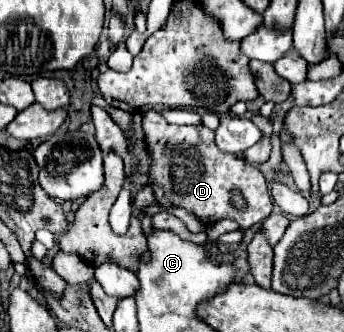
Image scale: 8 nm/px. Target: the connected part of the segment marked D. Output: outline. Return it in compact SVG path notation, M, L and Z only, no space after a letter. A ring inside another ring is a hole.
M148 110L142 118L142 130L146 136L146 148L152 158L152 164L148 172L150 182L134 196L134 206L138 210L150 204L158 204L154 196L154 188L162 188L174 208L184 208L192 212L206 226L218 220L230 218L238 222L240 230L246 230L272 214L274 204L268 194L266 176L254 164L244 162L242 156L222 152L216 146L214 134L210 136L210 132L204 126L196 126L196 128L176 126L176 124L166 122L162 114ZM188 148L190 152L184 152ZM232 188L240 188L240 192L244 194L248 202L248 208L244 212L234 210L230 206Z

